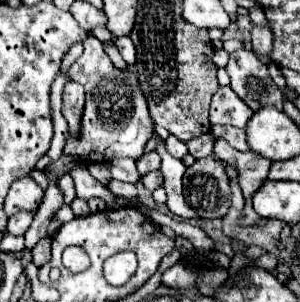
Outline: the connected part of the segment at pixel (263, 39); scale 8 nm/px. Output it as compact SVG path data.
M253 26L251 28L251 40L253 40L253 50L259 54L269 54L271 52L271 30L267 26Z

